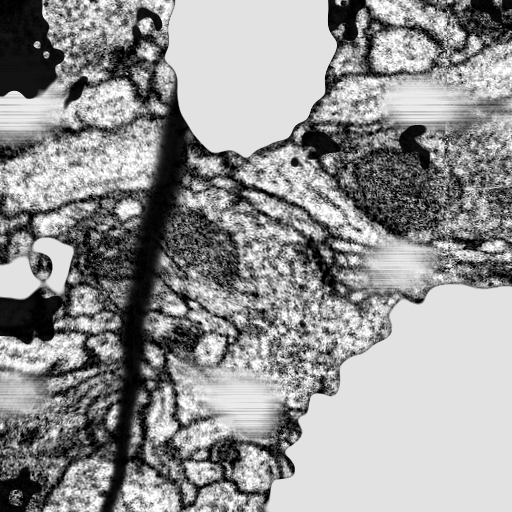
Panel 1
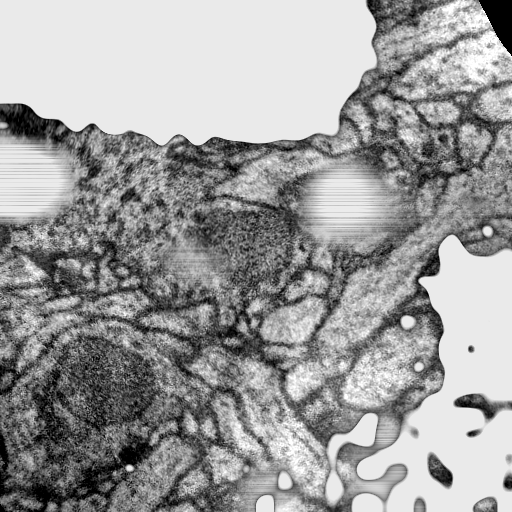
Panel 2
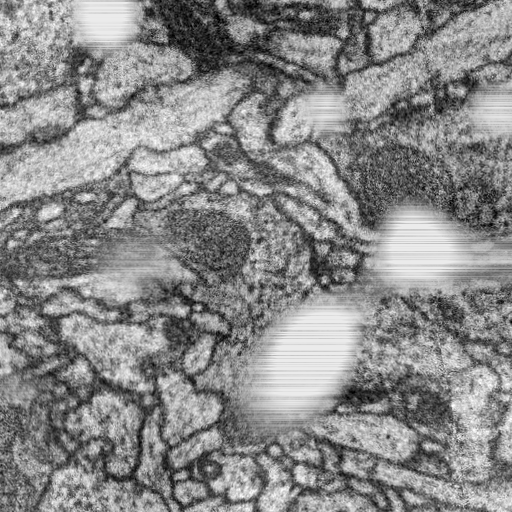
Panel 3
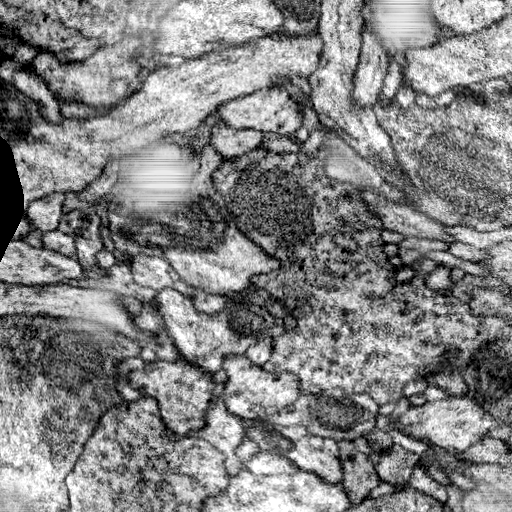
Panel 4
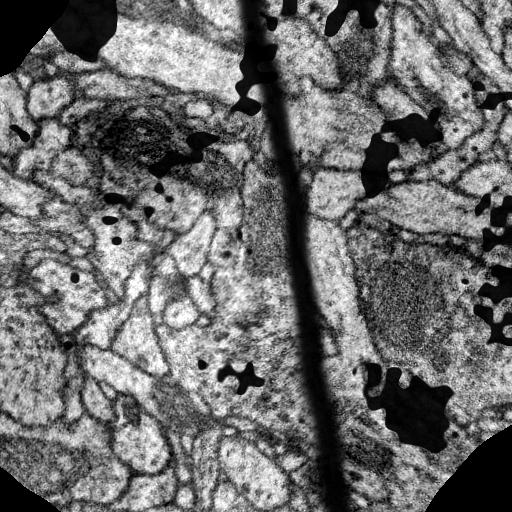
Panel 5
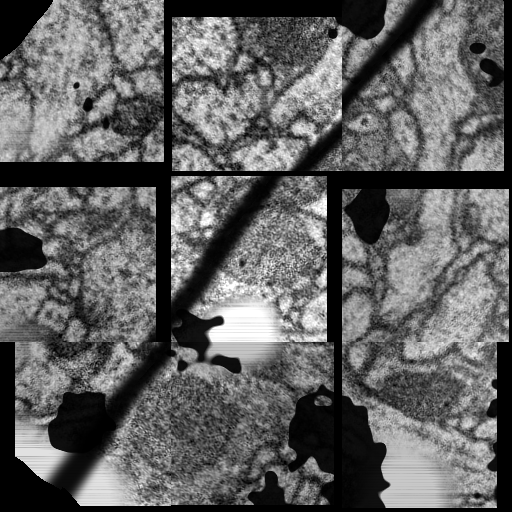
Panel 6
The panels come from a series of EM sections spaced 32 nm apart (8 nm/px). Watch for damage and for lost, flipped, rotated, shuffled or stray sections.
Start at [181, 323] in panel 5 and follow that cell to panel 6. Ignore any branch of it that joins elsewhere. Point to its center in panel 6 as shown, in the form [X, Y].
[202, 191]

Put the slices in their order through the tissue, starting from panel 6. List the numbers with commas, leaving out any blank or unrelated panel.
6, 2, 4, 3, 1, 5

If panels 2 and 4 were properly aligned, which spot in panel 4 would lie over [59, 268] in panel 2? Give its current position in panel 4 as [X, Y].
[451, 285]

